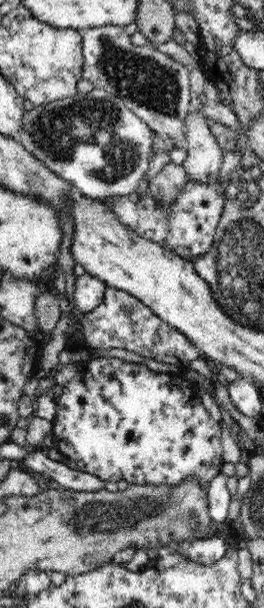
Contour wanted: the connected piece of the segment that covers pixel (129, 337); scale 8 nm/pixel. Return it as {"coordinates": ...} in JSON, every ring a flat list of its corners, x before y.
{"coordinates":[[107,286,102,302,94,310,83,315,83,338,92,348,123,348,144,358,152,358,164,364,175,364,180,368,202,356,201,350,194,346,189,338,163,322,151,308,126,291]]}

